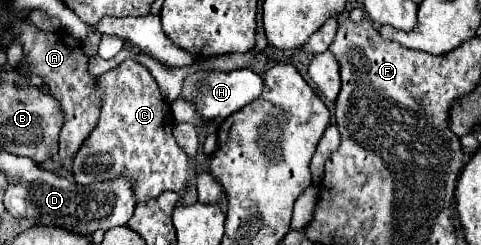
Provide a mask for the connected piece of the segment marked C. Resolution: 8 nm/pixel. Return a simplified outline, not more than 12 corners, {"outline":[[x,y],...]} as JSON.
{"outline":[[128,58],[98,76],[78,184],[124,176],[136,204],[196,178],[170,104]]}

